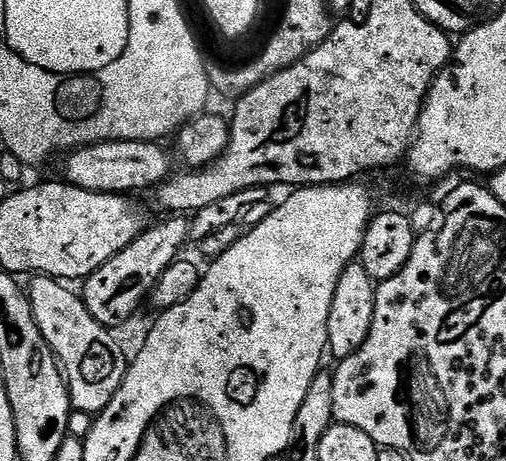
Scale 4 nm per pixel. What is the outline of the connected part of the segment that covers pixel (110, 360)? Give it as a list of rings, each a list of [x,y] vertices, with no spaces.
[[[35,275],[28,284],[28,295],[32,314],[36,318],[36,326],[40,326],[40,334],[48,342],[48,346],[58,357],[62,375],[66,377],[66,385],[70,391],[70,406],[75,413],[91,412],[97,414],[104,411],[108,402],[120,390],[126,377],[128,356],[122,353],[113,331],[105,328],[92,314],[88,314],[88,306],[73,287],[51,276]]]

